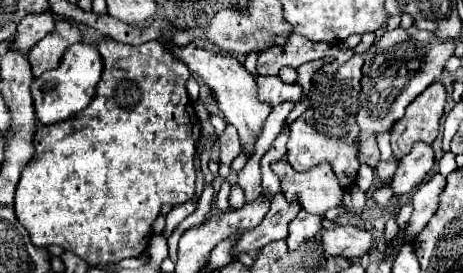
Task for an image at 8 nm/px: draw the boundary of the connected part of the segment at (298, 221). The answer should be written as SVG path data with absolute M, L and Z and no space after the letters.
M300 211L292 223L290 223L290 235L288 235L288 249L294 251L300 247L302 241L312 239L322 229L324 215L308 215L308 211Z

